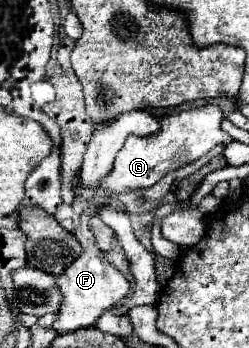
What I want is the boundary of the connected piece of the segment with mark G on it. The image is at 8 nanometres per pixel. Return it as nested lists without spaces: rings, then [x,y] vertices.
[[[212,104],[194,108],[194,110],[182,110],[170,116],[162,116],[160,118],[162,130],[158,134],[146,136],[146,138],[130,136],[124,142],[122,150],[114,158],[112,172],[100,180],[100,188],[108,190],[114,196],[150,188],[160,178],[164,178],[168,172],[174,172],[190,164],[192,160],[198,160],[200,156],[210,152],[216,144],[230,144],[232,136],[222,132],[220,120],[222,120],[222,110]]]

